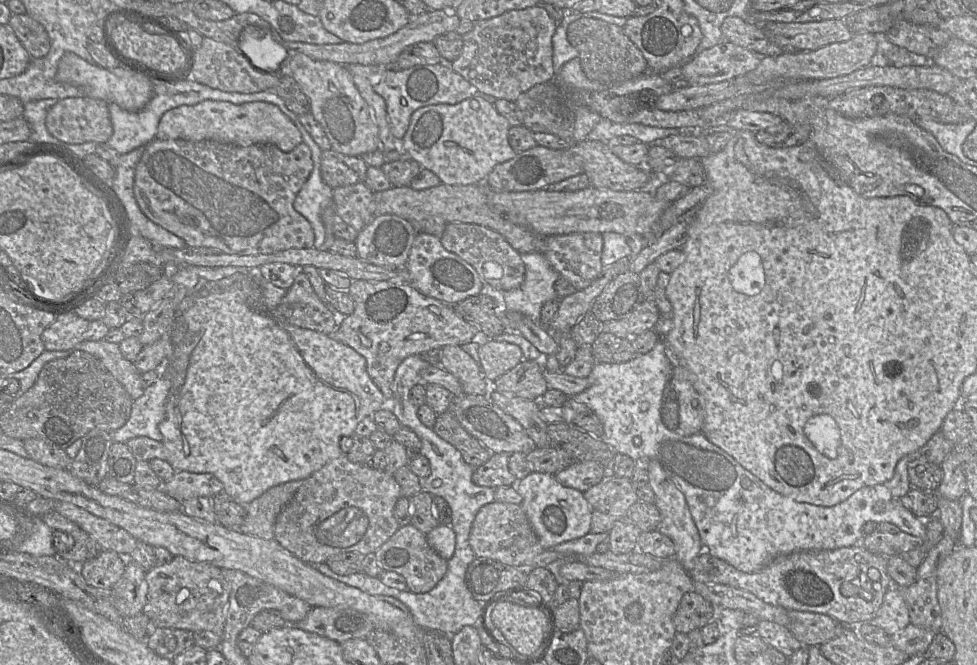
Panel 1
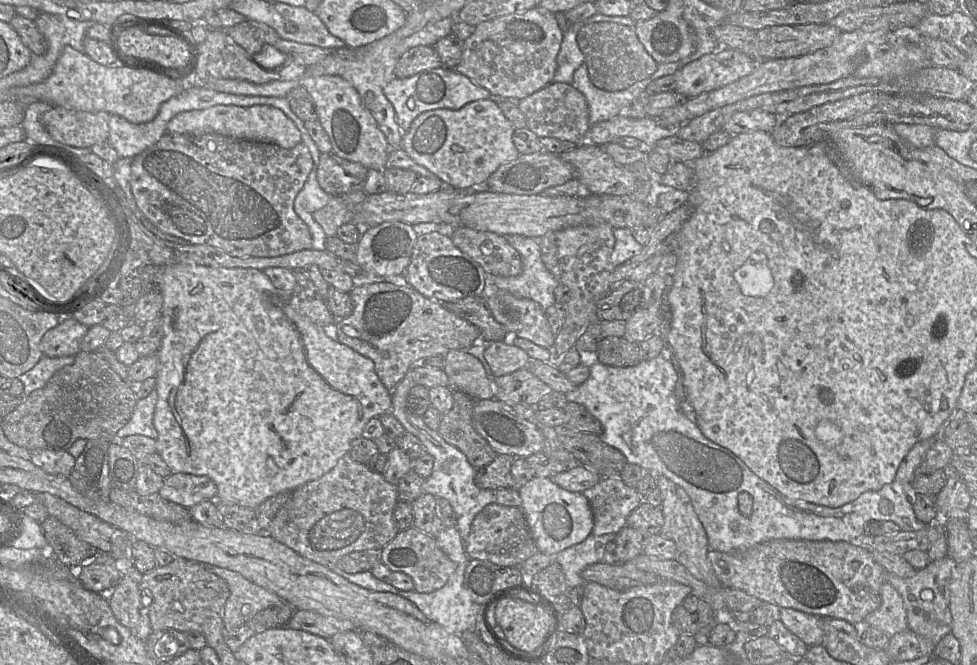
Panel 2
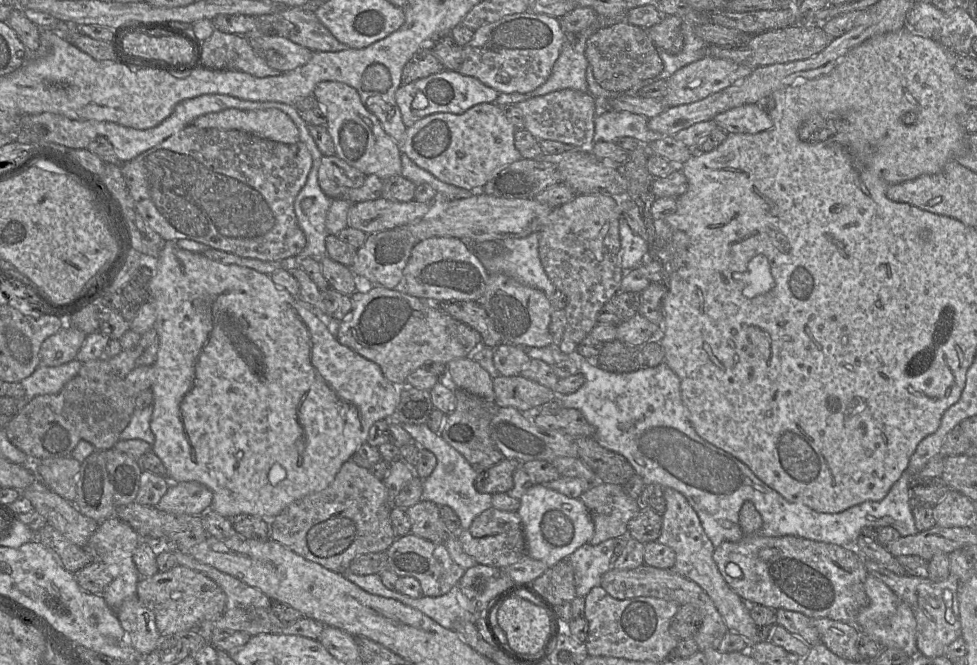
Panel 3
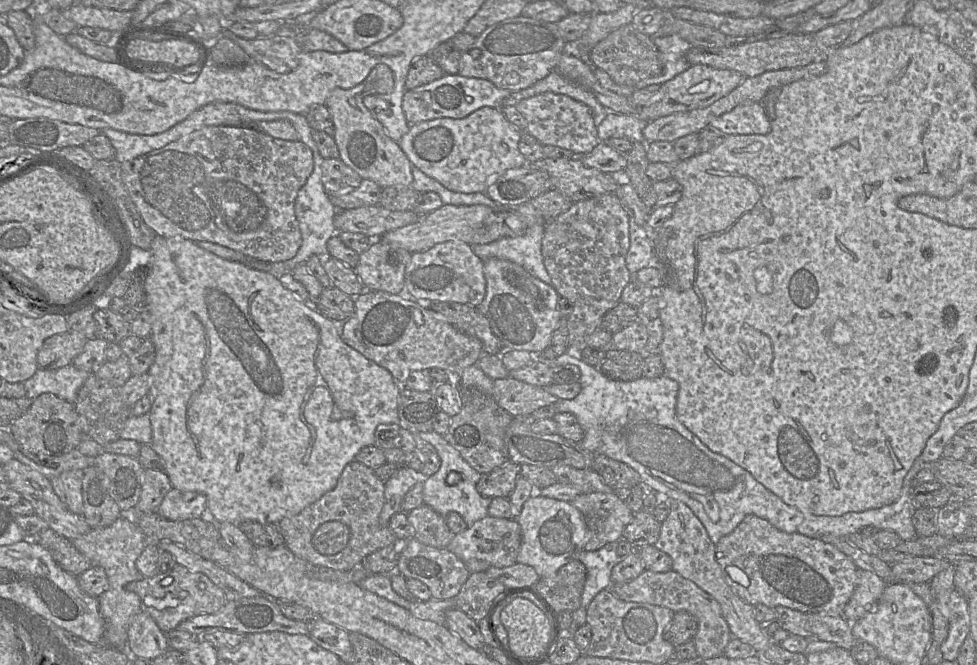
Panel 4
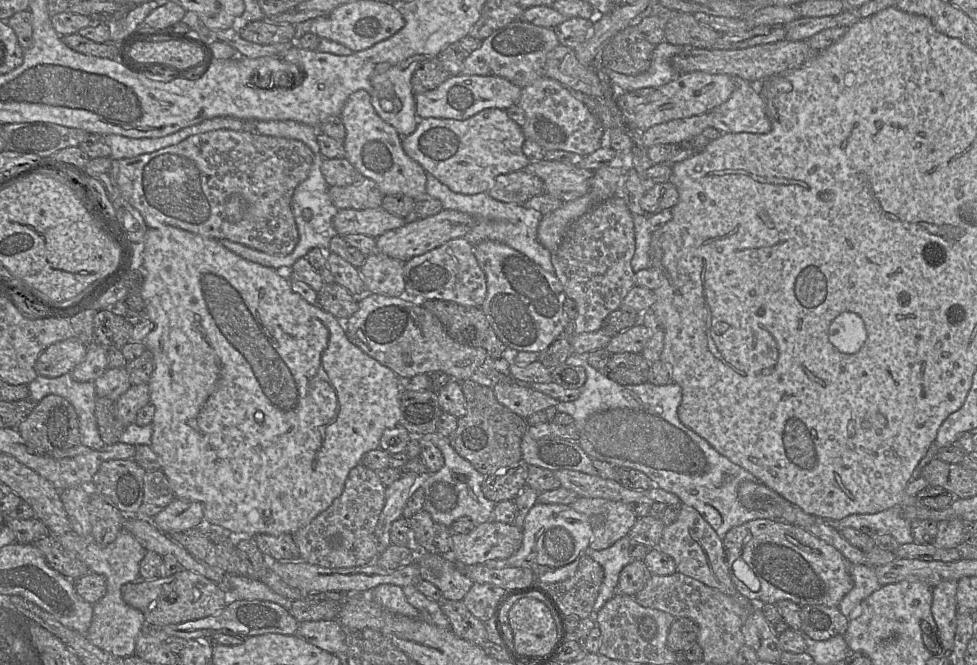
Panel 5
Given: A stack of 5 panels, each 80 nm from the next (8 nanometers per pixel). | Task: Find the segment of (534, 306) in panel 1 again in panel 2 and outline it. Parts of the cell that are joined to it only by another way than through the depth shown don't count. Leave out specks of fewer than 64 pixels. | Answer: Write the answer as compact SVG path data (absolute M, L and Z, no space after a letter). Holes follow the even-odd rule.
M522 236L505 237L521 256L522 272L511 277L487 275L488 285L495 285L517 298L531 299L545 311L555 303L554 289L559 282L545 267L541 259L539 241Z

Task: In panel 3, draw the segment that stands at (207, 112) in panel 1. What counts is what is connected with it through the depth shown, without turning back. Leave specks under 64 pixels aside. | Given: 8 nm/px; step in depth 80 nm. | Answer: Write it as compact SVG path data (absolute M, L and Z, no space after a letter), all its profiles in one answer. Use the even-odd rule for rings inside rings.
M225 109L197 117L192 125L202 129L238 130L261 138L295 144L300 141L300 132L293 120L283 111Z

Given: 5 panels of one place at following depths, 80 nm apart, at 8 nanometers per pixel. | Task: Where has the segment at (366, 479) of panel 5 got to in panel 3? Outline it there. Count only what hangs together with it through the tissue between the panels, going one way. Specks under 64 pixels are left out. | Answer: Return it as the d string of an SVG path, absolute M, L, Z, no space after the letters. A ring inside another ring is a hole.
M346 461L325 489L315 492L289 504L270 521L270 539L287 547L306 560L315 562L337 573L349 571L351 562L367 553L386 552L398 538L391 524L388 491L383 480L376 478L367 468Z

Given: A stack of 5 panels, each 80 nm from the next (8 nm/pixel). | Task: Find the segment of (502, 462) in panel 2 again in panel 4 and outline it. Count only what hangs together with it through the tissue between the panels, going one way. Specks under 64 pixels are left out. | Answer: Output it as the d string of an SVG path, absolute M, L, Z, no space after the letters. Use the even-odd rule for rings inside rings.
M510 461L489 473L482 474L476 486L477 491L483 497L507 497L509 499L520 472L520 464Z

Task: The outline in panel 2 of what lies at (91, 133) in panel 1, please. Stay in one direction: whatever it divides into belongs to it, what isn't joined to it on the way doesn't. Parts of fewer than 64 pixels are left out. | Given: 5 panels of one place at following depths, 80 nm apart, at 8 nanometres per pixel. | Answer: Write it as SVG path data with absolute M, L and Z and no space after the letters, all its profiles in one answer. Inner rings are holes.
M52 106L42 116L42 125L58 142L76 147L91 148L107 141L109 113L87 112Z

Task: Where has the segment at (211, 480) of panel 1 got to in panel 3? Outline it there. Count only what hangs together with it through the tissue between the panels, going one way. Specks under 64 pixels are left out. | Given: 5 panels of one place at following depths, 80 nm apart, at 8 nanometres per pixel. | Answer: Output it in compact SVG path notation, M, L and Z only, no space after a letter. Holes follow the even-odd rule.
M196 481L171 483L155 506L159 510L173 514L202 516L212 504L213 492Z

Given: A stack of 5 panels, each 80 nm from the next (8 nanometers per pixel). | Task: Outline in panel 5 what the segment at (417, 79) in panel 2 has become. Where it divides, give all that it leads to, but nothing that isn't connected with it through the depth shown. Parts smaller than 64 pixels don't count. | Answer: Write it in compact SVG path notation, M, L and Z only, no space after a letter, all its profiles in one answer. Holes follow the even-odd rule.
M454 75L437 88L415 95L416 114L422 118L465 120L488 108L508 109L516 104L522 88L499 76Z

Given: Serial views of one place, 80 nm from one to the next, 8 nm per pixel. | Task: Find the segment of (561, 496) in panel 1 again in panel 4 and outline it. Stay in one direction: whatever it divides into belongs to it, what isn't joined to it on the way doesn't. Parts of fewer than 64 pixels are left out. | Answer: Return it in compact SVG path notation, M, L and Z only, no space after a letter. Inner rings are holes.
M539 492L525 502L517 520L521 527L517 563L533 567L540 578L553 577L562 566L576 558L589 539L585 519L572 502L545 497Z

